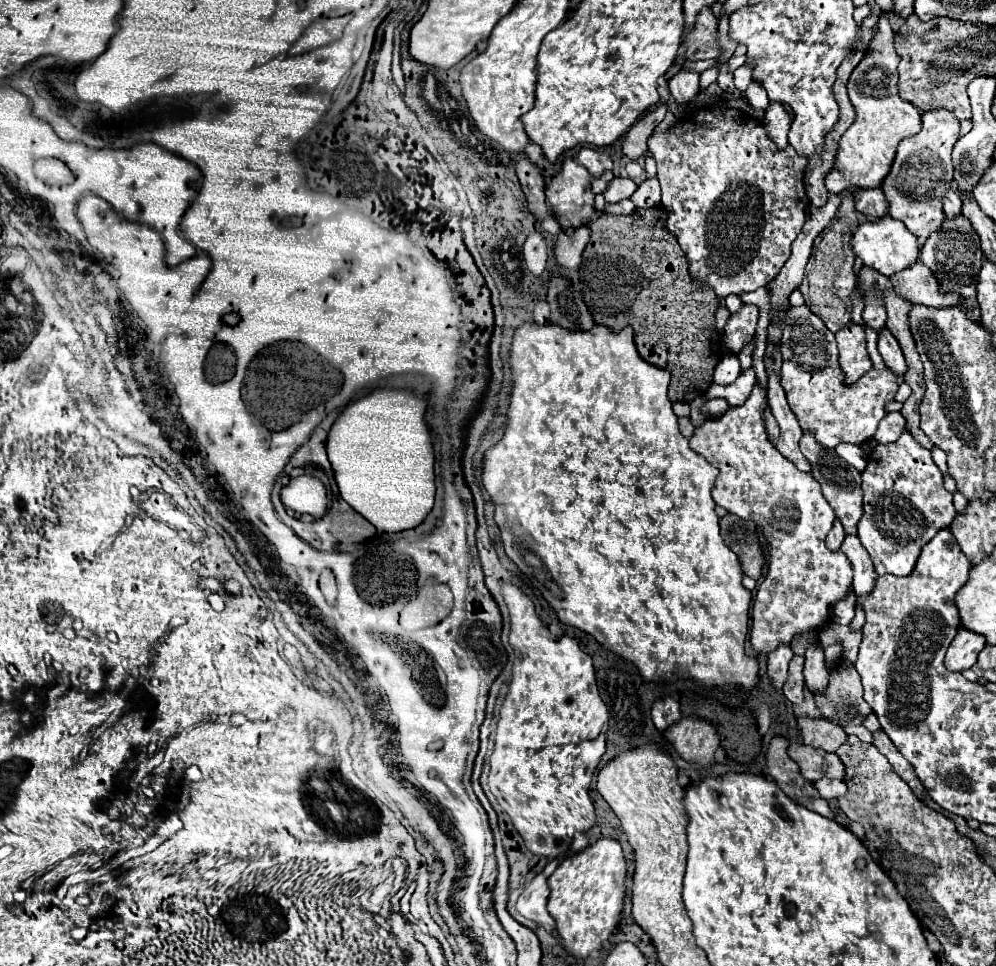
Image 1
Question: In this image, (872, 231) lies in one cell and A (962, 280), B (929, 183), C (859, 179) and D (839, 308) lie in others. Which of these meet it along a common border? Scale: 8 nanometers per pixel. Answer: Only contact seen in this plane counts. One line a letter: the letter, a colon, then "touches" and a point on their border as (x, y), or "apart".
A: touches (919, 252)
B: touches (905, 227)
C: apart
D: touches (850, 243)

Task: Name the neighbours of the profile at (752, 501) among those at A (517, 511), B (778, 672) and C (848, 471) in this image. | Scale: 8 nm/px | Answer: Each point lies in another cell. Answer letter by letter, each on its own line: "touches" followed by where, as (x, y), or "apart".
A: touches (711, 465)
B: touches (776, 647)
C: touches (824, 495)

